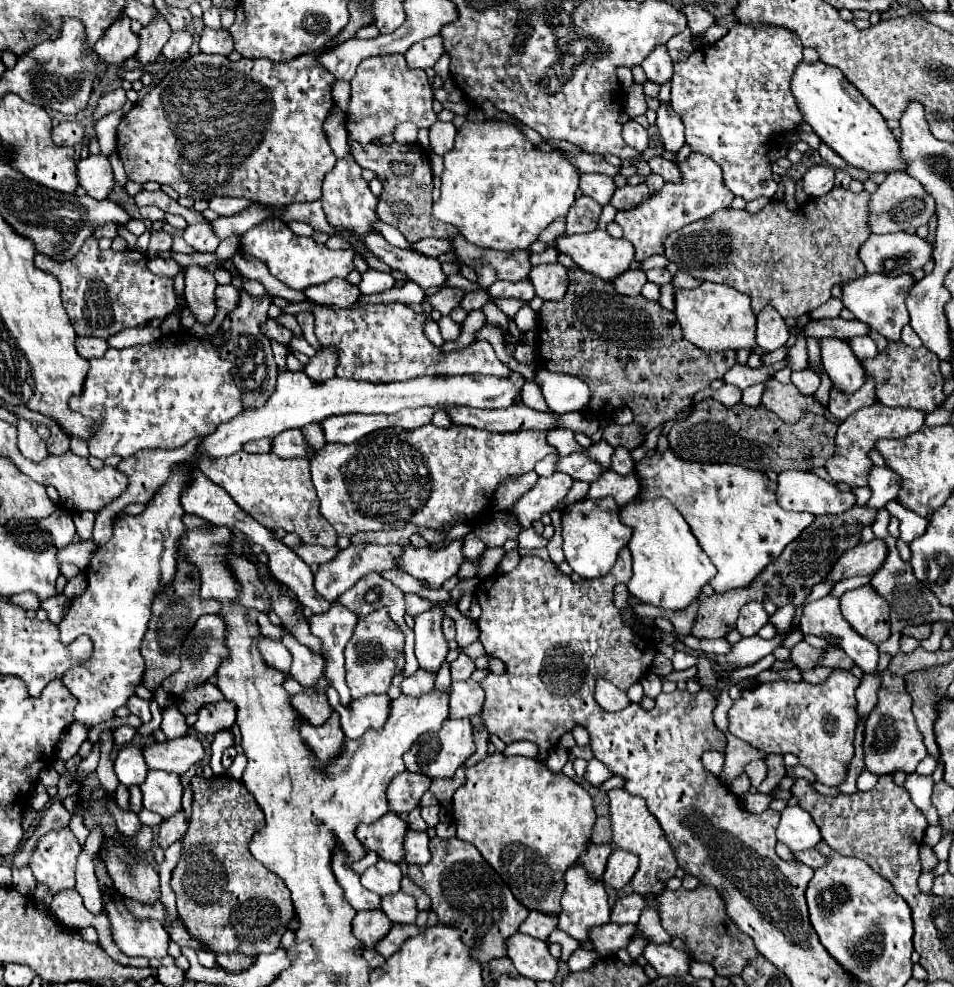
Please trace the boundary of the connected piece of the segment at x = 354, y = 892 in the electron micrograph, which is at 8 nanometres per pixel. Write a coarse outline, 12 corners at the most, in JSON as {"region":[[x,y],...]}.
{"region":[[334,854],[332,870],[356,910],[380,908],[380,896],[360,884],[360,876]]}

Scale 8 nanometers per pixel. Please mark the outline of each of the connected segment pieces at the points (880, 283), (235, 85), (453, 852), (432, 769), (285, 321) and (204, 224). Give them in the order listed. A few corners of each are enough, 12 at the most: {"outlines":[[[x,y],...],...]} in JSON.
{"outlines":[[[866,274],[842,288],[856,320],[890,342],[908,324],[912,274]],[[190,56],[118,124],[128,180],[320,200],[336,78]],[[458,838],[408,866],[478,962],[506,956],[528,910]],[[468,718],[446,720],[438,746],[412,746],[408,772],[452,778],[474,754]],[[280,314],[276,322],[292,330],[294,336],[302,336],[302,330],[292,314]],[[210,220],[188,226],[184,240],[198,252],[216,252],[220,238]]]}

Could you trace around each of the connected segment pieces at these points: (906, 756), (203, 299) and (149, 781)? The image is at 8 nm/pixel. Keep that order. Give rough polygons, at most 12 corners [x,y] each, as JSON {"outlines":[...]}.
{"outlines":[[[878,690],[866,768],[914,772],[926,758],[908,692]],[[188,266],[186,302],[198,322],[216,314],[218,282],[206,266]],[[150,770],[144,808],[170,818],[182,808],[178,774]]]}

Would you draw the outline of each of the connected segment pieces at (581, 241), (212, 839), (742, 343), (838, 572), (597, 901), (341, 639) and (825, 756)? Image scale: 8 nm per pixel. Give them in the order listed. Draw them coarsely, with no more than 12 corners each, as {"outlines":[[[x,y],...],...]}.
{"outlines":[[[606,230],[560,236],[556,248],[606,282],[634,262],[634,246]],[[192,776],[172,872],[214,952],[270,954],[294,906],[248,852],[264,814],[240,780]],[[676,290],[682,334],[704,352],[754,350],[750,296]],[[884,540],[844,552],[826,580],[872,576],[888,556]],[[578,864],[566,872],[558,930],[590,942],[610,922],[602,882]],[[340,602],[310,618],[322,640],[326,678],[342,704],[350,702],[344,680],[344,646],[358,616]],[[850,670],[742,690],[728,730],[838,786],[858,724]]]}

